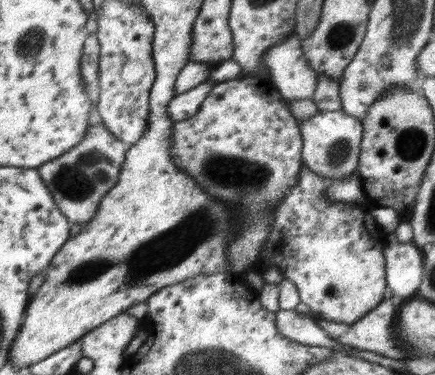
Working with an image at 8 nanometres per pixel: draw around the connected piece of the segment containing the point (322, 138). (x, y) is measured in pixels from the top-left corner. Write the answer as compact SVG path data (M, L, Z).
M318 111L305 121L297 122L303 140L303 164L326 180L339 181L357 172L363 124L358 117L340 111Z

